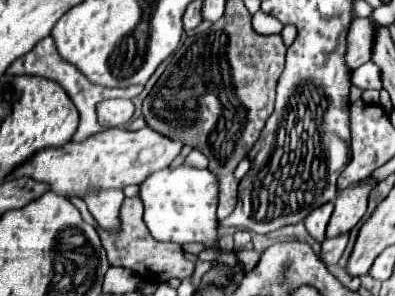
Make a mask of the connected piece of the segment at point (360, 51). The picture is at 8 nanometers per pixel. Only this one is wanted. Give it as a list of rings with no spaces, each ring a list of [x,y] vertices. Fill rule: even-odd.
[[[354,18],[348,34],[348,52],[346,62],[352,70],[366,64],[372,58],[374,32],[378,32],[378,22],[372,18]]]

